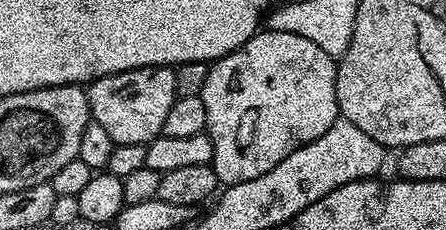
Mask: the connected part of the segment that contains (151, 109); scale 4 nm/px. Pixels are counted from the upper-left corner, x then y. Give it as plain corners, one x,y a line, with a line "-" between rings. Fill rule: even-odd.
158,64
102,76
86,85
92,121
113,138
115,144
150,144
163,135
165,118
177,95
175,68

